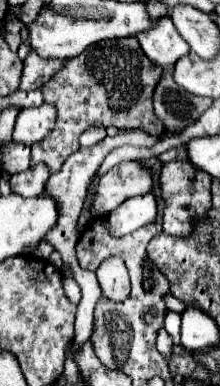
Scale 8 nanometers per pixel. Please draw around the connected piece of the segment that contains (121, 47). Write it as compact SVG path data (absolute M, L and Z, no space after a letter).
M133 36L93 44L81 56L67 60L41 88L45 102L57 108L57 124L47 138L31 146L31 168L45 164L49 172L57 172L57 168L81 148L79 134L91 126L145 130L151 132L151 136L163 134L165 126L161 126L161 120L157 120L153 112L153 92L161 74L163 68L145 60L139 42Z

